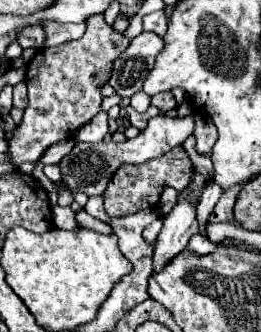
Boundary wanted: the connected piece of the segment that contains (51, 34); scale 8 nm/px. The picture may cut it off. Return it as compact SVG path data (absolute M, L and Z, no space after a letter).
M45 22L43 24L47 32L45 46L59 46L69 40L77 40L85 34L87 26L85 24L59 24L59 22Z

